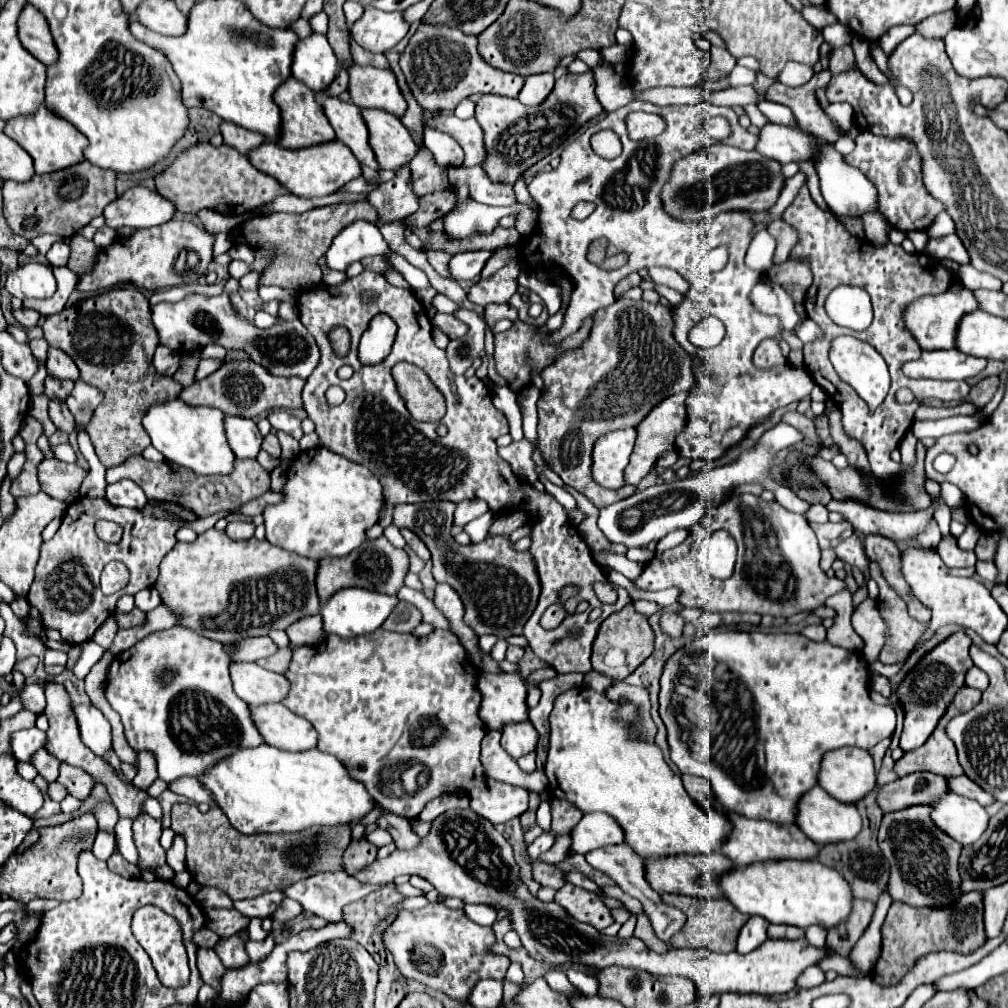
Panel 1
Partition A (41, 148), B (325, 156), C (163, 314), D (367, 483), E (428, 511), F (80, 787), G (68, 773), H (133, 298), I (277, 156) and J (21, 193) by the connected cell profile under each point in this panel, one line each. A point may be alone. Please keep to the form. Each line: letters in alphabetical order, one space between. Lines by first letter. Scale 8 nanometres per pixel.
A
B I
C
D
E
F G
H
J

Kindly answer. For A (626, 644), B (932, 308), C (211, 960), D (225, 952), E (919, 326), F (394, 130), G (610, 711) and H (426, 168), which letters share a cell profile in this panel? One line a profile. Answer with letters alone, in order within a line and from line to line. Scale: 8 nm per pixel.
A
B E
C
D
F
G
H

